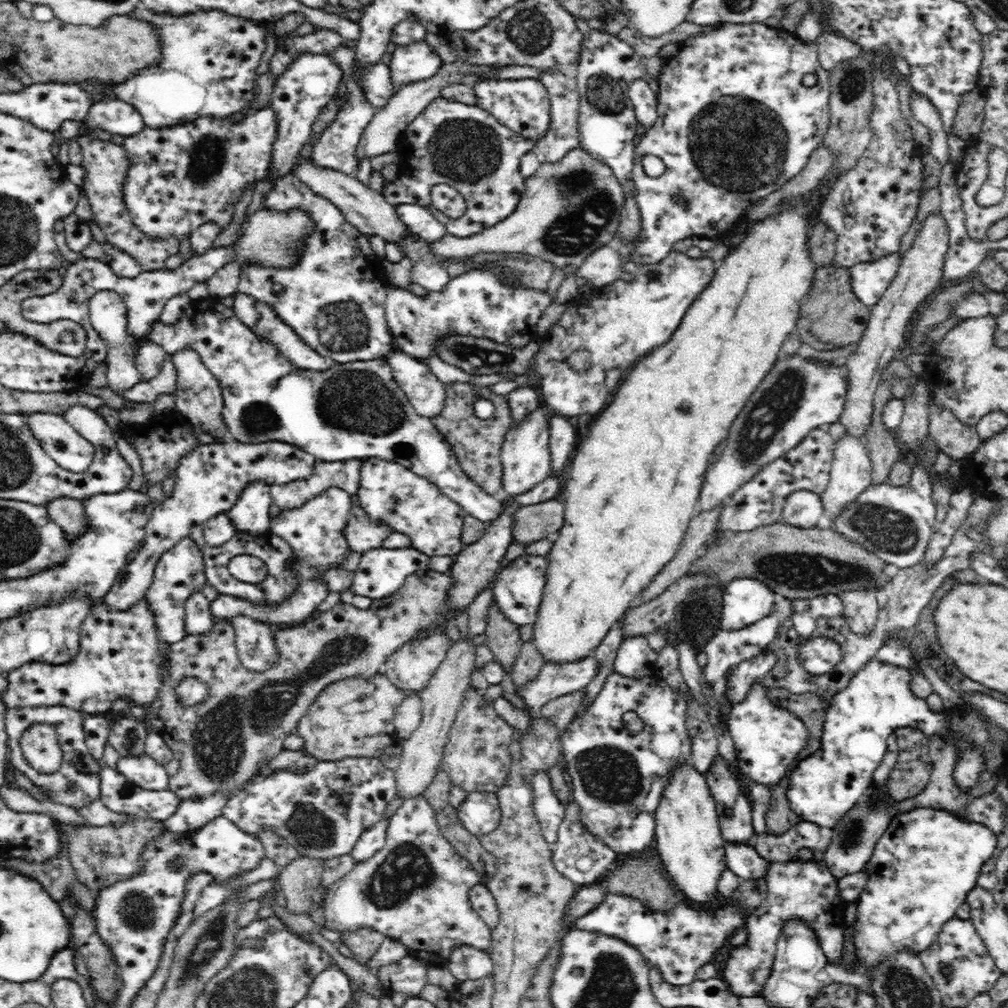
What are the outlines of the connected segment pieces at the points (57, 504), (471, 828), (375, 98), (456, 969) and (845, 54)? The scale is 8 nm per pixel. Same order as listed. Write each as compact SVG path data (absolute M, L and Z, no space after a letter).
M58 497L45 505L49 517L70 537L79 537L88 530L82 501L72 497Z
M467 793L464 802L456 809L464 829L478 838L496 831L501 822L500 802L496 793Z
M383 63L375 64L370 68L370 72L366 72L359 83L368 102L376 110L386 106L390 97L402 88L402 85L396 85L396 82L392 82L390 68Z
M464 945L451 952L445 967L461 982L486 978L493 973L494 963L487 951Z
M822 32L816 40L817 56L824 70L829 74L834 72L844 61L857 59L864 54L864 50L850 39L835 33Z

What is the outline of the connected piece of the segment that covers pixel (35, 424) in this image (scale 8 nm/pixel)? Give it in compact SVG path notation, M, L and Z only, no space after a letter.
M51 413L29 414L28 426L53 462L70 472L84 472L95 454L94 446L61 418Z

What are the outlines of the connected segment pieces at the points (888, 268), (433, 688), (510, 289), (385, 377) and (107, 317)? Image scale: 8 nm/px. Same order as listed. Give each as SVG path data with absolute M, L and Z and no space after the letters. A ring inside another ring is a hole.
M894 252L850 267L851 288L860 303L870 308L880 301L896 276L899 263L900 253Z
M460 640L458 644L451 644L446 658L432 675L428 686L419 692L423 715L418 730L412 732L404 741L402 762L393 772L397 784L397 797L403 802L423 796L436 778L436 773L439 772L456 712L463 702L464 693L471 689L470 674L476 668L474 658L476 658L476 652L470 640Z
M492 265L476 266L465 274L451 278L444 292L428 292L425 296L416 296L414 293L388 284L387 300L384 302L385 316L390 333L394 336L393 347L400 352L414 358L420 363L426 363L432 356L438 356L436 346L442 339L452 336L472 336L486 338L497 344L516 348L526 348L530 342L537 339L536 325L544 311L551 304L552 296L547 291L532 290L531 288L509 282L509 270L505 266Z
M214 296L192 300L188 308L185 308L184 314L181 315L180 322L174 326L155 322L145 338L162 347L166 354L178 353L190 347L200 355L201 361L219 382L223 394L223 422L229 430L230 437L238 442L251 442L252 444L268 442L268 440L287 442L312 454L316 460L324 462L363 460L370 457L396 462L409 468L414 474L427 478L448 498L459 503L465 514L476 517L488 525L498 518L503 510L498 496L484 492L470 477L466 476L451 445L437 430L434 422L415 412L406 393L395 381L392 367L387 363L386 357L344 364L336 363L332 368L320 371L320 374L312 374L314 372L312 370L294 366L276 349L274 343L270 343L270 339L260 339L252 329L246 327L240 318L236 317L232 308L227 308ZM286 376L300 376L300 380L308 380L312 384L310 396L315 395L315 398L312 398L312 404L304 402L304 396L308 394L306 384L304 384L304 394L296 394L296 396L300 396L298 400L288 396L288 392L292 388L286 390L286 388L282 388L284 384L280 382Z
M101 291L95 294L89 303L89 320L92 328L107 342L107 358L104 359L106 364L107 386L112 390L126 390L134 384L142 381L140 372L135 365L138 349L140 348L139 339L136 340L128 333L127 324L127 306L118 293L112 291Z

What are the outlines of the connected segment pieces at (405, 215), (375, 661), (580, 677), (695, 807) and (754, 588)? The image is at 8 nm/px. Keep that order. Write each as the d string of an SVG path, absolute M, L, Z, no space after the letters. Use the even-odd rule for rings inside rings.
M404 203L395 205L399 219L407 225L407 228L420 239L432 244L446 236L447 230L428 209L423 206Z
M428 568L418 575L413 575L407 582L400 586L394 594L386 598L373 599L373 603L366 610L356 608L351 603L342 602L300 625L287 625L283 628L272 627L272 634L276 636L280 655L278 656L278 660L276 660L270 668L266 668L266 670L262 670L262 672L244 668L237 653L235 630L229 620L214 623L208 634L186 635L182 640L169 644L167 646L168 676L164 678L163 685L160 686L157 697L150 704L145 706L145 720L148 729L162 736L166 744L172 750L173 757L178 759L178 763L180 763L180 772L178 772L176 776L169 778L169 790L172 790L176 794L176 797L179 797L181 800L198 796L202 798L212 795L213 793L231 794L231 796L234 796L236 790L244 790L244 786L248 786L248 782L252 782L252 778L256 778L256 775L260 774L260 770L264 766L268 766L268 763L272 762L272 760L284 750L284 738L287 738L288 734L295 733L296 724L298 724L300 718L307 713L309 706L329 684L336 682L338 679L347 679L348 677L368 678L374 676L382 670L382 666L386 662L387 657L398 650L404 643L411 641L411 638L418 637L420 633L423 633L423 630L428 630L430 627L445 623L445 620L443 620L443 614L445 613L445 594L451 589L451 586L451 573L436 572ZM188 677L196 677L196 679L204 682L204 684L208 686L208 698L206 698L204 702L183 704L183 702L178 703L175 701L175 685L182 682L182 679Z
M595 656L569 663L544 663L536 680L519 694L530 716L538 717L542 704L568 693L582 691L599 673L601 664Z
M694 764L676 770L655 811L654 844L666 873L672 877L672 884L699 906L712 906L712 902L716 902L719 897L717 884L726 869L725 840L715 798L711 795L707 780L695 770Z
M751 576L734 578L723 585L722 628L739 630L772 612L778 595L767 584Z

